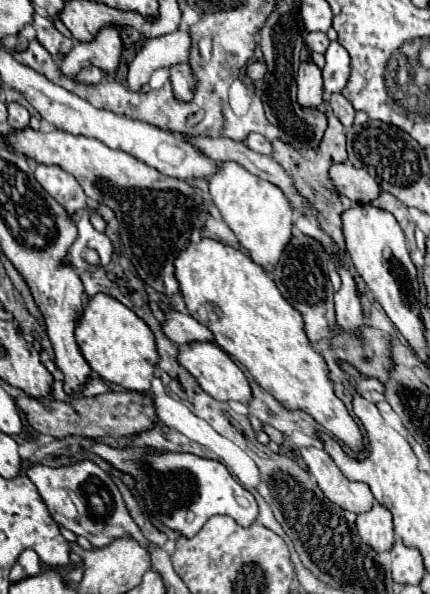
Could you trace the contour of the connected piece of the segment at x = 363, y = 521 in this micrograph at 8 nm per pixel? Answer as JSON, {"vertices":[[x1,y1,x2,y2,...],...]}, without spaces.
{"vertices":[[374,503,374,507,368,513,358,515,356,519,358,533,366,545,370,545,374,551,388,551,394,545,394,525,392,525,392,513,384,509,380,503]]}

